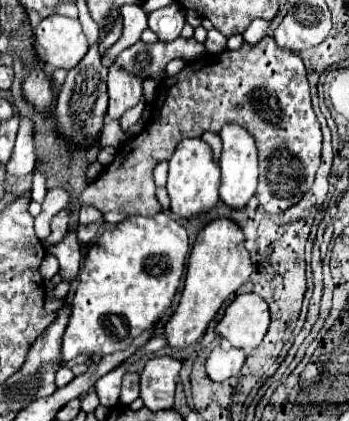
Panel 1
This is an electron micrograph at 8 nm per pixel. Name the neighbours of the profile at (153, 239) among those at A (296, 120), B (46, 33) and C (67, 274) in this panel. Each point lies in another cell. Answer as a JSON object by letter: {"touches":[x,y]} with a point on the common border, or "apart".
{"A":{"touches":[131,215]},"B":"apart","C":{"touches":[79,267]}}

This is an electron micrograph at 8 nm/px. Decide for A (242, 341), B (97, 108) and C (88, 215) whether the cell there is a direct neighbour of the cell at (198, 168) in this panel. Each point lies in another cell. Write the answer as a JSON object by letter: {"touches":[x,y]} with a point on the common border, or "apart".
{"A":"apart","B":"apart","C":"apart"}

